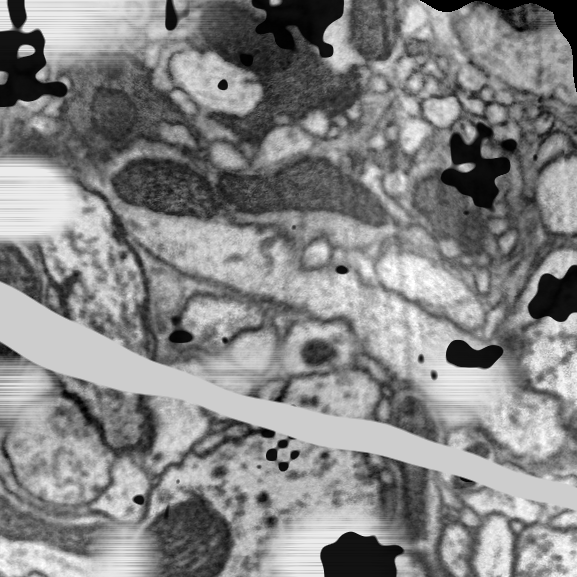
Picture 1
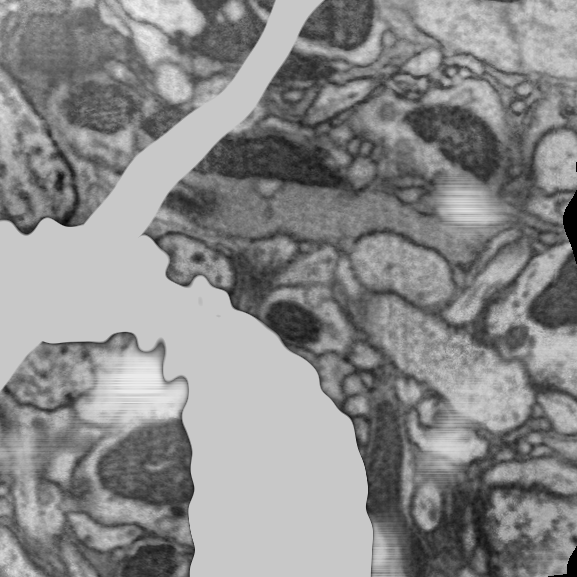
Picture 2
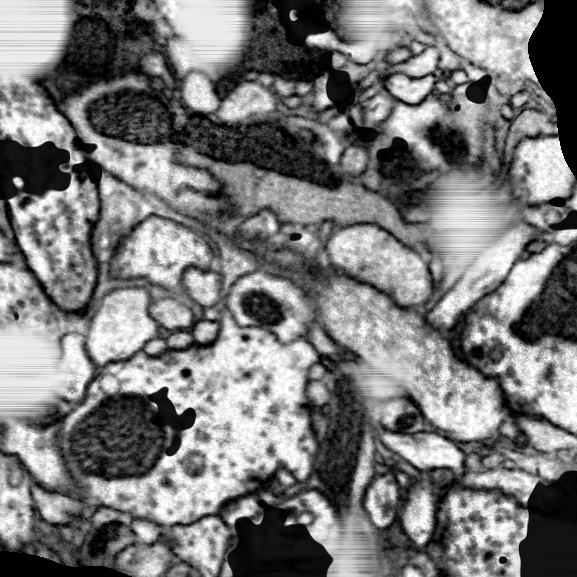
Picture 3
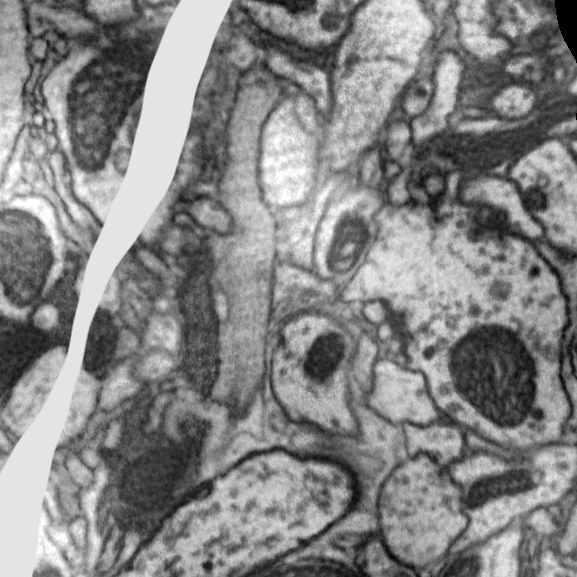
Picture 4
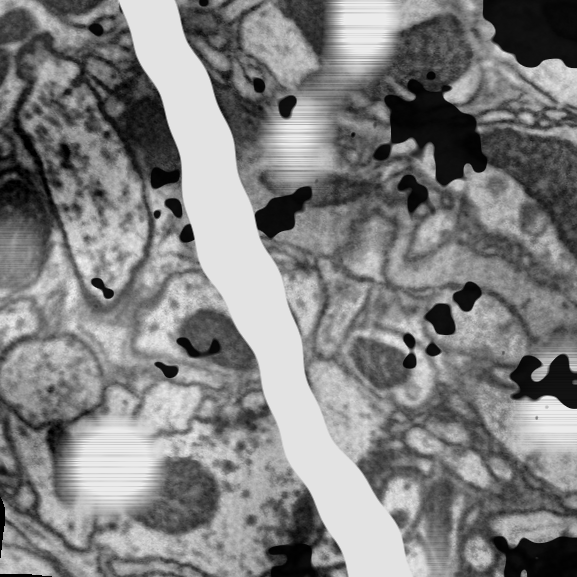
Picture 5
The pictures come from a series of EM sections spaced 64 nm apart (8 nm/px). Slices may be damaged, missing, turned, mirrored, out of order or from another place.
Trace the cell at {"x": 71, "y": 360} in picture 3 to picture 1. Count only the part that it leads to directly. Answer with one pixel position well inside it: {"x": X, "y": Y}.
{"x": 125, "y": 500}

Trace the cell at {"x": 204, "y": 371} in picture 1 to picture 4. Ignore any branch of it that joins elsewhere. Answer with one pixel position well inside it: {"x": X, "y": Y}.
{"x": 398, "y": 394}

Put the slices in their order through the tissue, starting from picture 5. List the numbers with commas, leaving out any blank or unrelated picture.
5, 4, 2, 3, 1

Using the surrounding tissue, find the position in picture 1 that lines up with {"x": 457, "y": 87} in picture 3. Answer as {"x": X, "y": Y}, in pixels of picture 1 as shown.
{"x": 481, "y": 112}

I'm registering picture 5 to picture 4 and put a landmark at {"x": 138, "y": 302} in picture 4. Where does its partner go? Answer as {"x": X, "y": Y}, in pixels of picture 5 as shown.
{"x": 366, "y": 139}

